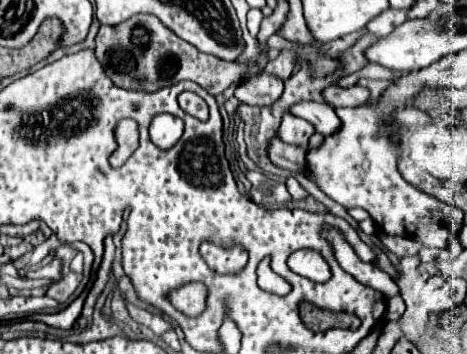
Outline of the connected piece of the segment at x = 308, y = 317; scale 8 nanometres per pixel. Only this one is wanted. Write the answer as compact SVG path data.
M301 305L301 317L303 323L311 329L317 331L327 331L331 327L341 327L341 329L357 329L359 327L359 319L355 315L347 315L347 313L333 313L333 311L325 311L319 309L315 305Z

